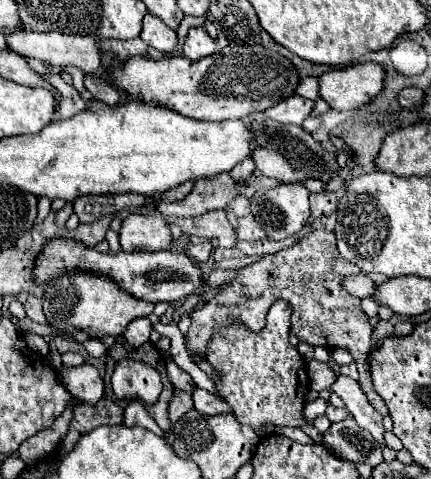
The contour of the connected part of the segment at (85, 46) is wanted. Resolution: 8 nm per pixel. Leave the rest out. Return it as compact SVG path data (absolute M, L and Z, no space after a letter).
M20 30L12 36L6 38L8 40L8 48L14 48L14 52L20 52L22 56L32 56L38 58L42 62L48 62L52 66L58 68L66 68L66 66L76 66L80 68L84 74L94 74L100 66L100 48L98 38L96 36L66 36L60 32L48 32L48 34L38 34L38 32L28 32L28 30Z

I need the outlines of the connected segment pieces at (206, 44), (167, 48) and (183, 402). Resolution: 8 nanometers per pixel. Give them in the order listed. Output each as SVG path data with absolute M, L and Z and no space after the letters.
M202 26L200 28L190 28L182 52L190 60L200 60L200 58L212 56L216 52L216 44Z
M146 14L142 20L140 38L146 46L152 46L160 52L172 52L176 48L176 32L152 14Z
M174 390L174 396L170 400L170 420L176 422L180 420L186 412L190 412L194 408L192 404L192 394L184 392L184 390Z

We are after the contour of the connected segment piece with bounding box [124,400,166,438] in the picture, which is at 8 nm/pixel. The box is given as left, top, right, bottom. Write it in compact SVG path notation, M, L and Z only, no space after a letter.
M134 400L134 402L130 402L130 406L124 410L124 424L126 426L140 426L140 428L146 428L146 430L150 430L150 432L154 432L156 436L160 436L160 438L164 438L166 434L158 428L158 424L148 416L148 412L144 410L144 406L142 406L142 402L140 400Z

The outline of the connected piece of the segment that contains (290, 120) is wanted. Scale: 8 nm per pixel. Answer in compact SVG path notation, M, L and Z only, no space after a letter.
M294 94L288 100L282 100L280 104L268 108L268 112L264 112L264 114L280 124L302 124L304 118L308 118L312 110L314 110L312 100L306 100L298 94Z

